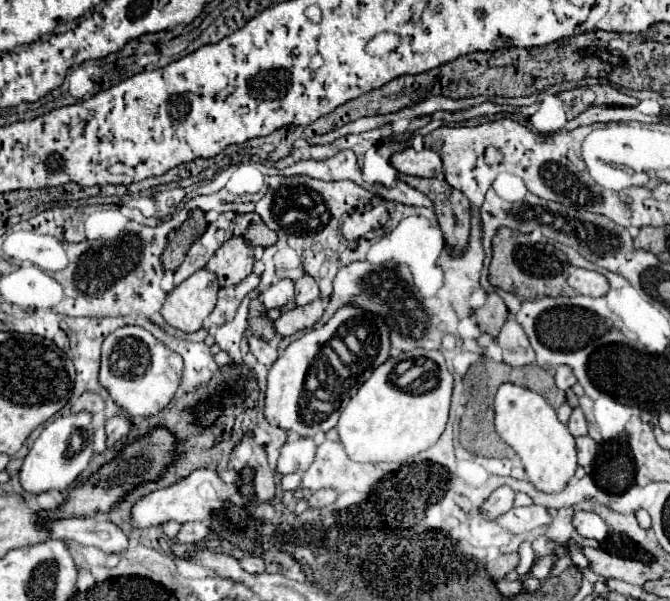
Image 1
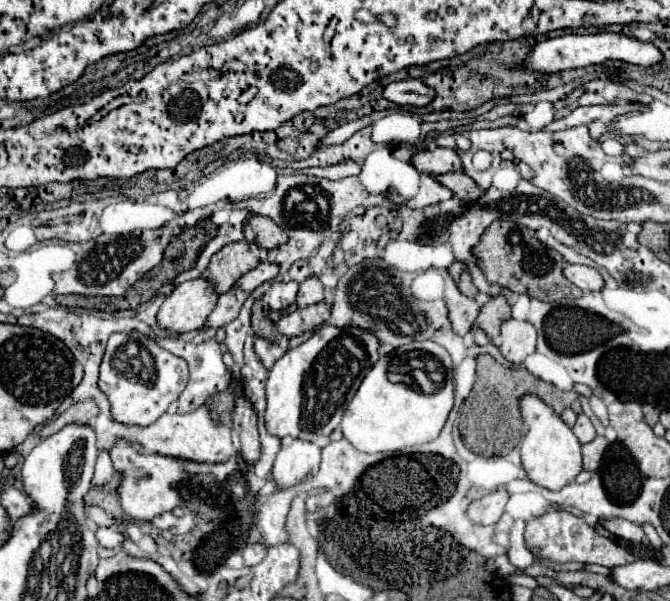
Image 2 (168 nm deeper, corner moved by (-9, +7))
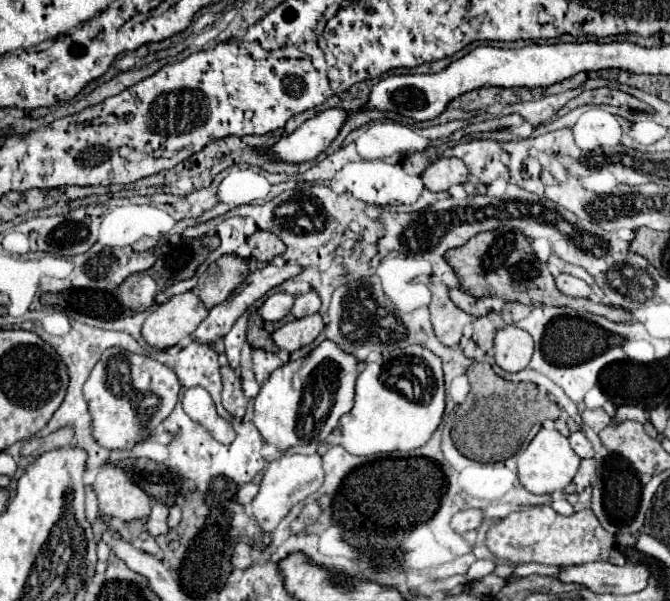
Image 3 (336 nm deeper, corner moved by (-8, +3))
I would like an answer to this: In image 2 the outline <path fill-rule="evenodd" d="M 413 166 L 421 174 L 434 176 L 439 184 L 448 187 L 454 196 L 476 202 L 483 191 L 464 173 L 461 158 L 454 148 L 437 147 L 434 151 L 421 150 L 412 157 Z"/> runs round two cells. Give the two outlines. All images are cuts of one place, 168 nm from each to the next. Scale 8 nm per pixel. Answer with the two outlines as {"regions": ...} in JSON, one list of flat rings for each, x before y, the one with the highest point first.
{"regions":[[[437,147,434,151,421,150,412,157,413,166,421,174,432,176,462,172,462,161,454,148]],[[451,172,443,175,434,176,439,184,448,187,454,196,466,200,466,202,476,202,483,191,470,179,469,175,462,172]]]}

